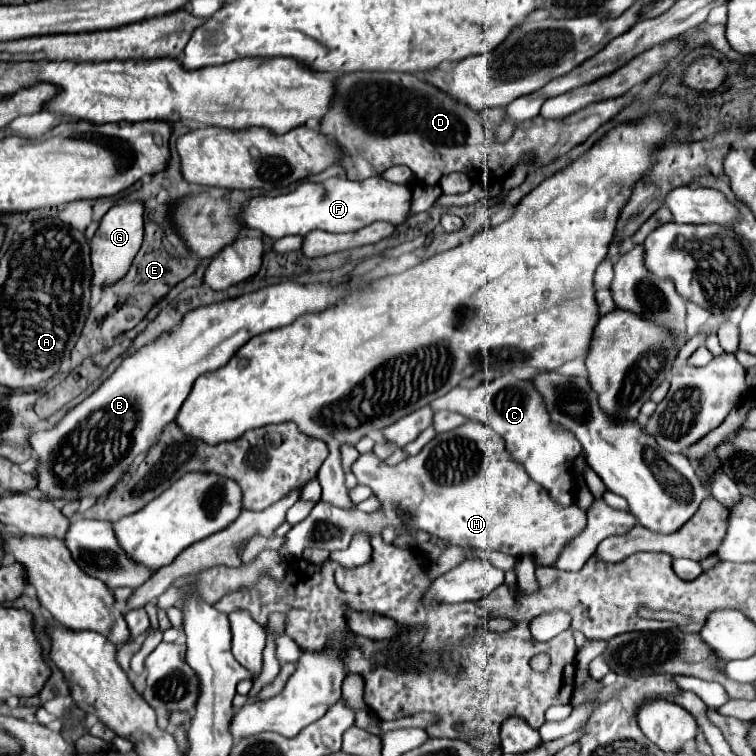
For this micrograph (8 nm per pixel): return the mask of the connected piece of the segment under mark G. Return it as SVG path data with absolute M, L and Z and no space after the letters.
M126 201L126 203L110 207L110 211L102 217L96 235L92 237L94 283L108 285L122 279L128 273L132 259L136 257L142 245L142 233L144 233L144 203L142 201Z

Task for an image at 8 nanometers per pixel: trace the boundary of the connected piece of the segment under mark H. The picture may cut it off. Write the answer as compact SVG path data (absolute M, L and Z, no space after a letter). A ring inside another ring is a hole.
M468 421L460 425L458 429L438 433L418 455L408 457L406 461L398 465L386 465L376 459L374 453L362 453L352 463L354 475L372 475L372 491L376 491L380 499L380 509L374 513L362 513L360 509L340 509L326 501L320 501L314 505L310 515L296 523L280 549L280 557L286 561L296 561L302 557L302 551L308 547L320 547L328 551L346 549L356 533L366 533L368 537L382 535L386 527L392 527L398 531L398 537L394 539L394 545L400 549L416 549L418 531L426 531L430 535L436 535L440 539L446 539L454 545L462 547L478 547L484 551L502 551L512 557L516 555L536 555L542 565L552 565L556 557L560 555L562 547L584 529L586 525L586 513L578 509L576 505L562 507L558 505L552 495L536 481L528 477L524 467L512 459L512 455L504 447L504 439L494 433L490 427L486 427L480 421ZM400 515L406 515L408 521L404 521Z

